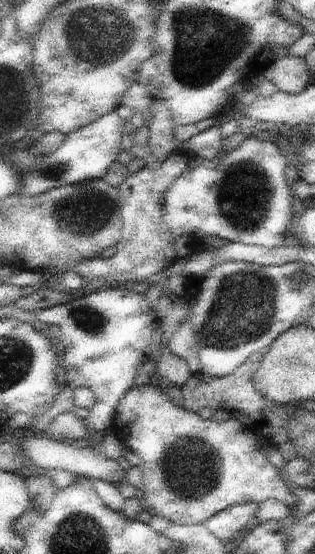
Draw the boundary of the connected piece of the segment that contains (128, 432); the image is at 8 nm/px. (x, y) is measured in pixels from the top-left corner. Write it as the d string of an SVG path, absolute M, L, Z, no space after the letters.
M149 381L140 386L135 385L121 399L110 432L142 460L139 465L143 476L140 489L144 492L145 504L153 513L175 524L205 524L227 507L244 502L261 504L270 498L286 502L291 510L297 510L298 491L285 482L279 469L260 451L257 432L251 425L242 425L233 418L222 423L213 418L203 420L196 412L176 405L167 392Z

